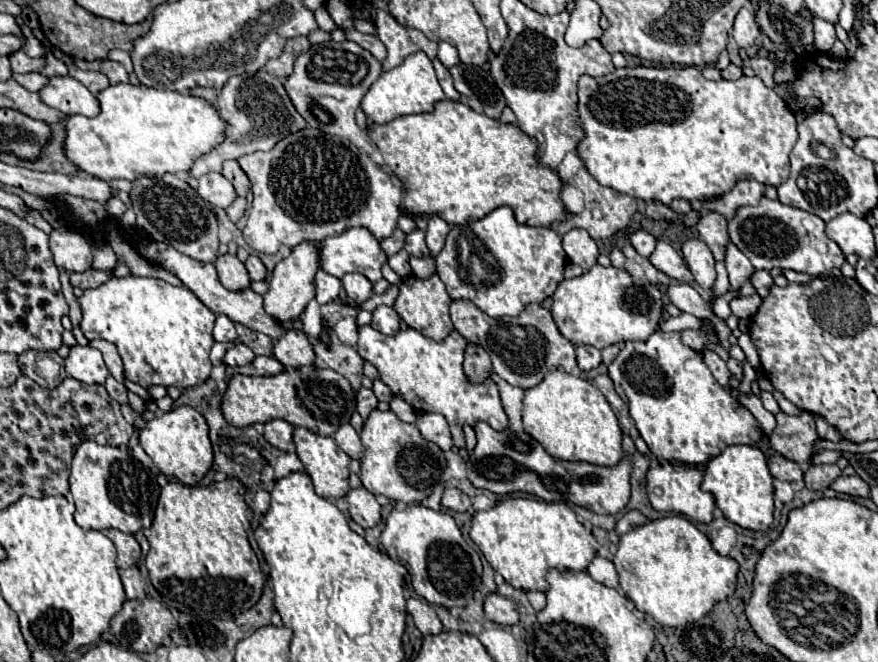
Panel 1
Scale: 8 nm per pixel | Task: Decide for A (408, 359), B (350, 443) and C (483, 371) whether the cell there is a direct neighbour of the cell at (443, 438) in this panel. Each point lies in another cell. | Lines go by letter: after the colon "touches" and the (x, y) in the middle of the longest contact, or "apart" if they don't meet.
A: touches (445, 419)
B: apart
C: apart

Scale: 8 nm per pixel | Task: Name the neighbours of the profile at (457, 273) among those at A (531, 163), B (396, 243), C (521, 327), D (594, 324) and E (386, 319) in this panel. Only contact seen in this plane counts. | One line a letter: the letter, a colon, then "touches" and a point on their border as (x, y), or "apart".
A: touches (514, 216)
B: apart
C: touches (489, 315)
D: touches (557, 285)
E: apart

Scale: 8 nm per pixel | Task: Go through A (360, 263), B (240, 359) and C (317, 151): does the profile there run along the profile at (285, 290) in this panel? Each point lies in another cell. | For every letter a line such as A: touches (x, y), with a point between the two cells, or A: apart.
A: touches (319, 255)
B: apart
C: touches (304, 240)

